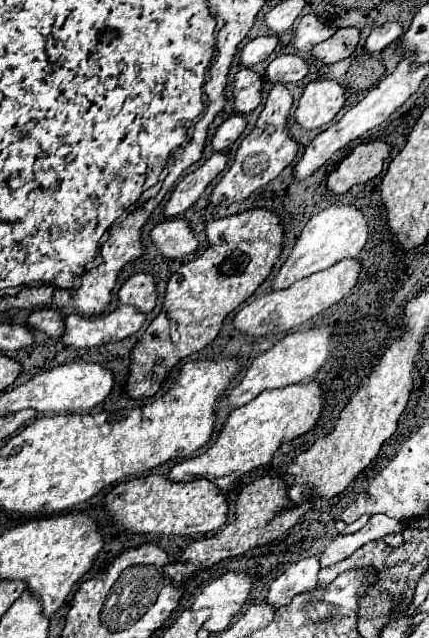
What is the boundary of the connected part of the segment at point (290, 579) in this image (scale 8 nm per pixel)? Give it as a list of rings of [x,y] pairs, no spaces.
[[[305,557],[293,565],[289,565],[273,583],[267,595],[267,601],[275,607],[287,605],[293,595],[311,591],[317,587],[317,573],[319,573],[319,557]]]

